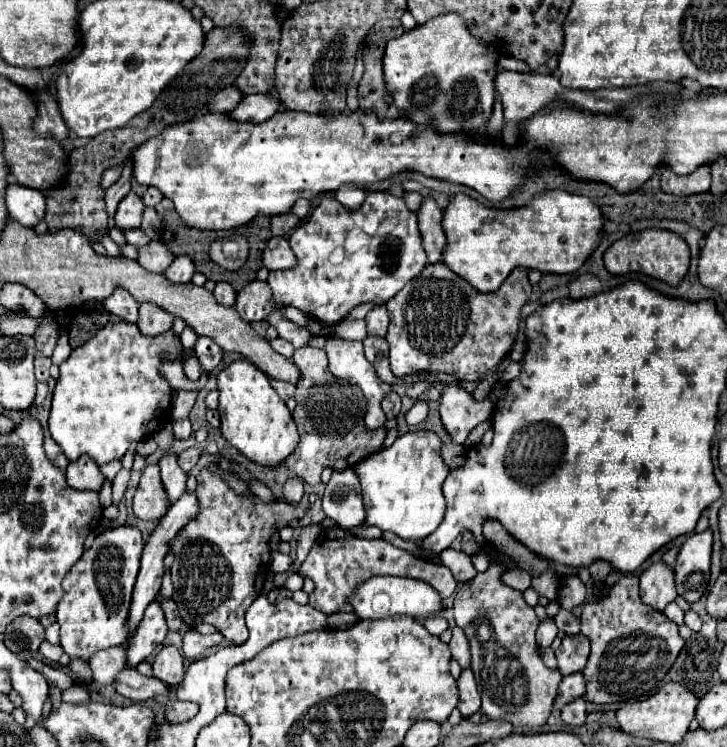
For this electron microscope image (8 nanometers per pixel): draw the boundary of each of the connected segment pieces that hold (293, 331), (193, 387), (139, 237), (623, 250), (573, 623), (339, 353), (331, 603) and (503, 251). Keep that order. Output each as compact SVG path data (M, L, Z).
M275 309L275 311L271 313L271 317L269 317L269 325L277 327L279 337L283 337L285 341L289 341L293 347L303 347L303 345L309 343L309 339L313 337L313 333L311 333L309 329L299 327L299 325L295 325L295 323L283 319L283 315L281 315L279 309Z
M180 360L169 361L159 369L160 374L165 377L174 391L200 391L208 381L208 375L201 370L200 378L197 382L188 382L183 372L183 365Z
M141 229L127 231L125 237L127 237L127 243L131 243L131 245L135 245L135 247L143 247L143 245L147 245L147 243L151 241L151 239L141 231Z
M645 229L633 235L627 235L615 241L603 255L605 267L611 275L627 275L627 273L645 273L669 285L679 285L689 269L689 247L687 243L669 231L663 229Z
M561 607L561 611L557 613L555 623L557 623L559 631L563 631L565 635L577 635L577 633L579 633L579 619L577 619L571 611L567 611L567 609L563 609L563 607Z
M329 337L325 353L329 357L329 369L335 377L351 381L353 385L359 385L363 389L365 397L369 399L365 423L367 427L375 429L375 403L381 401L381 397L385 397L391 391L391 387L377 377L375 367L367 361L363 353L363 343Z
M347 535L343 539L323 537L321 543L313 545L299 573L303 577L309 577L315 583L315 591L309 597L309 605L319 609L325 615L337 613L341 607L345 607L347 597L355 591L355 585L359 585L359 581L365 581L367 577L373 577L373 575L397 575L397 577L411 577L411 579L425 581L431 587L435 587L435 591L443 599L451 597L457 589L457 581L445 565L419 559L383 539L361 539L355 535Z
M545 191L527 207L507 211L487 209L479 201L459 193L443 215L443 229L447 233L443 261L481 293L493 293L515 267L557 275L577 271L599 247L603 223L601 209L589 197L565 191Z

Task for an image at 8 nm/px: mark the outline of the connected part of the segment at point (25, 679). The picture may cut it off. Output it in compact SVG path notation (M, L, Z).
M13 653L13 661L15 661L13 667L7 671L11 673L13 689L23 697L23 709L27 711L25 729L29 731L31 727L35 727L35 721L43 713L43 703L49 695L49 683L43 677L43 673L31 669L27 661L19 659L15 653Z

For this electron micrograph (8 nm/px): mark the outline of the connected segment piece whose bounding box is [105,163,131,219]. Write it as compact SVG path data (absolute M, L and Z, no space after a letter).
M131 163L125 165L125 171L123 171L121 179L105 191L105 211L107 211L107 215L109 215L111 219L113 219L113 215L115 215L115 209L117 209L117 205L119 205L119 201L131 191L129 179L131 179Z

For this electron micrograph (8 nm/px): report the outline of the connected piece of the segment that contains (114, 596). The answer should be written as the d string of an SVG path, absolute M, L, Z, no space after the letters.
M133 525L107 529L95 537L93 545L83 551L81 559L63 577L63 597L55 615L61 627L61 647L71 659L89 661L93 653L127 641L129 605L143 545L143 535Z

